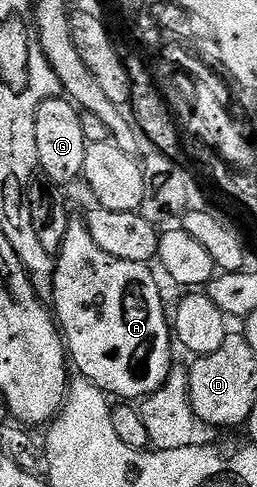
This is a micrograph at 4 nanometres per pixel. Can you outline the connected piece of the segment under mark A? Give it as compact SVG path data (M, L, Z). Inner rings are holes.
M78 219L70 221L65 242L54 260L56 269L50 305L75 372L87 381L94 382L103 393L128 403L136 403L154 395L166 383L174 364L174 334L169 310L164 310L160 285L155 275L148 270L149 266L145 263L130 263L126 259L114 259L114 255L102 251L102 247L90 239L87 224Z

